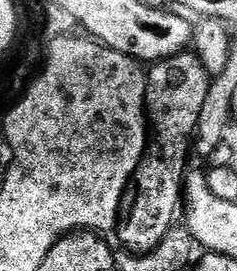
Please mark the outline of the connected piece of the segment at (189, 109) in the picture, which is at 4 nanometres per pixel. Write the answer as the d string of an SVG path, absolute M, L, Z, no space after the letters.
M193 51L177 53L163 61L155 61L146 74L146 112L152 126L152 136L146 146L146 154L138 170L130 178L130 186L122 197L122 206L118 212L116 234L123 250L133 254L150 253L161 243L163 237L175 226L174 215L179 214L180 202L184 197L184 178L188 172L186 152L192 149L196 130L200 123L200 111L204 99L208 98L212 77L205 71L203 63Z

